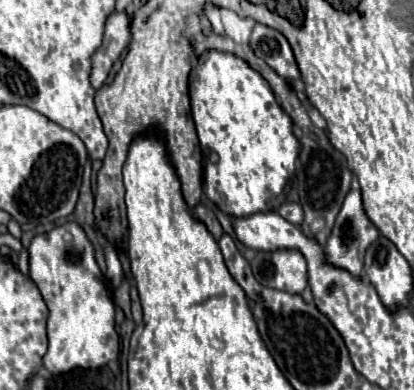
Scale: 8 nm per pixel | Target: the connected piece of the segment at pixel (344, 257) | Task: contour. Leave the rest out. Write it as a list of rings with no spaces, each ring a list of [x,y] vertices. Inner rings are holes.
[[[352,188],[346,198],[344,198],[344,204],[342,204],[342,210],[340,214],[336,216],[336,224],[332,228],[332,234],[326,242],[326,256],[328,256],[328,262],[338,266],[338,268],[344,268],[348,270],[350,274],[354,276],[362,276],[362,270],[364,270],[364,252],[366,248],[378,238],[378,228],[370,222],[370,218],[366,216],[364,212],[364,206],[362,206],[362,196],[360,196],[360,190],[358,188]]]

